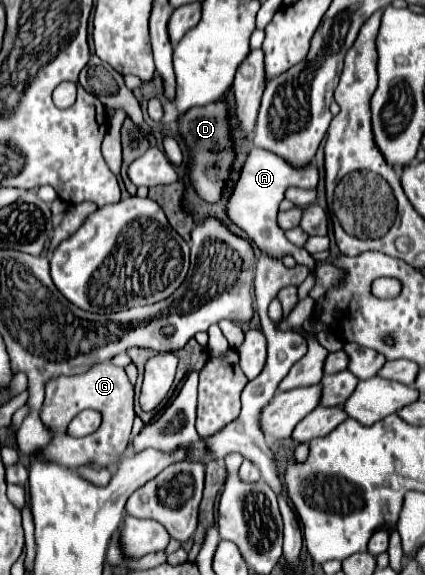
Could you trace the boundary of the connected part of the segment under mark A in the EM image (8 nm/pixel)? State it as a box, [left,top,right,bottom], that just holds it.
[225,148,319,270]

